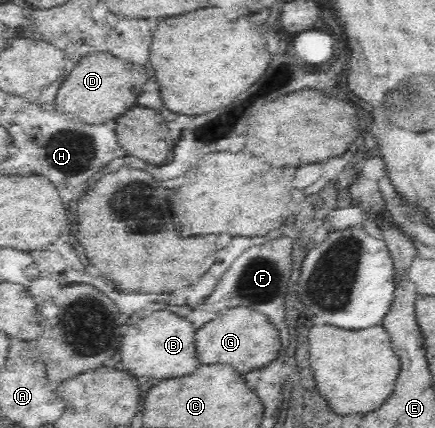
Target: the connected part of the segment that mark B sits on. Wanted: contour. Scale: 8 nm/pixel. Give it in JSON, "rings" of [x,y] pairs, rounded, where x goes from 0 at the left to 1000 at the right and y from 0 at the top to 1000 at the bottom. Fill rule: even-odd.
{"rings":[[[356,727],[320,750],[310,750],[283,787],[278,825],[283,853],[301,876],[315,881],[361,881],[393,886],[444,871],[462,848],[453,839],[448,811],[448,764],[432,745],[416,745],[393,727]]]}

